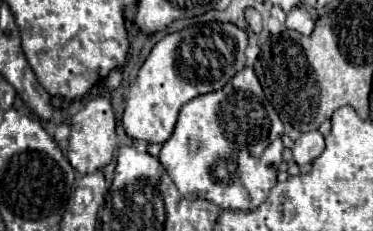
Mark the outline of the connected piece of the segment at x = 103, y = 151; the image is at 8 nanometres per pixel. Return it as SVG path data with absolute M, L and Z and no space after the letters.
M106 97L92 99L82 111L78 111L70 119L70 139L68 141L70 141L68 161L72 163L74 171L78 171L80 175L86 175L86 173L92 173L92 171L98 171L98 169L106 167L112 161L114 149L118 147L116 119L114 119L110 99L106 99Z

